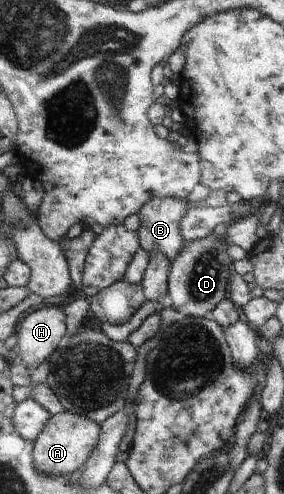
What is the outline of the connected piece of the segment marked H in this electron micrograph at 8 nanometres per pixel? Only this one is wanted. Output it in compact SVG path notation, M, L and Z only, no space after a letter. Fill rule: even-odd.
M48 305L22 317L17 331L19 353L16 361L28 370L42 365L65 341L66 311L58 305Z

